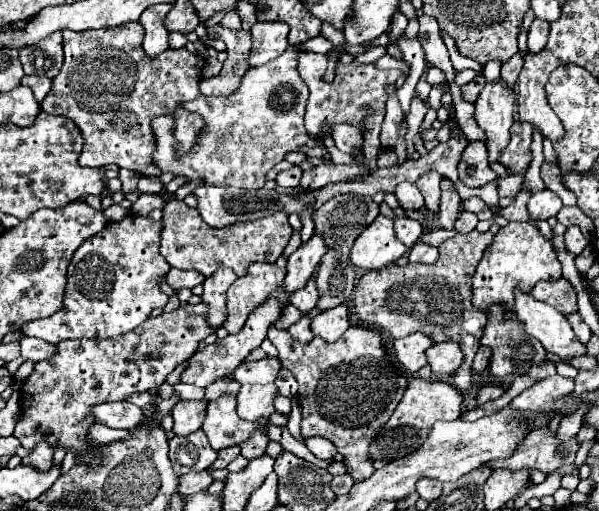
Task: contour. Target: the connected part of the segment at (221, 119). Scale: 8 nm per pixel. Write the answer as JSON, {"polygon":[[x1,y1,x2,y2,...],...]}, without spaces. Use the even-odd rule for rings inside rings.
{"polygon":[[290,46,274,62,250,68,248,74,244,76,240,88,234,94,230,94,230,96,198,96,196,100,182,104,186,110,198,112,206,120,206,128,202,130,202,134,198,136,198,142,186,156,176,158,176,154,174,154,174,146,176,146,176,140,172,136,174,116,166,114,166,116,154,118,152,128,156,134,156,142,158,142,154,160,162,172,174,172,176,176,184,176,186,180,204,178,206,184,212,184,212,186,236,186,242,190,258,190,264,186,264,178,266,178,268,170,274,168,278,162,282,162,282,158,288,152,300,150,300,146,304,146,304,144,320,146,320,140,312,140,304,128,306,102,308,102,308,90,296,72,296,50,294,50,294,46]]}

